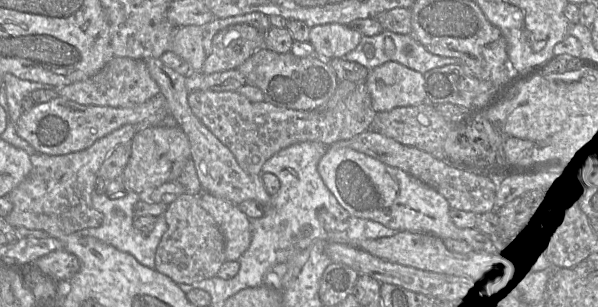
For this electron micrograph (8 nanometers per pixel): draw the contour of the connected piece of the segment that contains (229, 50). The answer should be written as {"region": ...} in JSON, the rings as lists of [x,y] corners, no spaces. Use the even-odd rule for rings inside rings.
{"region":[[[247,24],[231,25],[219,31],[213,39],[213,50],[202,67],[205,74],[237,69],[248,60],[259,48],[264,46],[265,34]]]}

